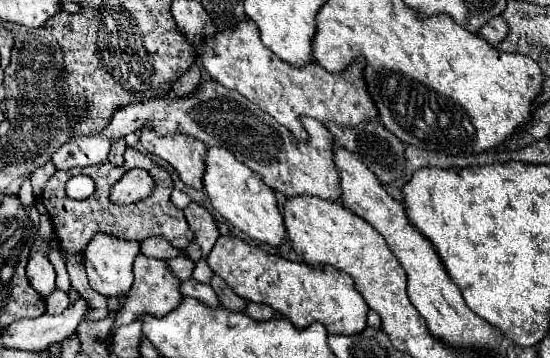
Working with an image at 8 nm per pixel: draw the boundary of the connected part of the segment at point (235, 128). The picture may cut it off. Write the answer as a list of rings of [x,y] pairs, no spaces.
[[[207,81],[203,89],[183,99],[151,99],[139,105],[127,105],[117,109],[111,115],[111,121],[95,135],[73,137],[67,145],[61,145],[53,153],[55,169],[71,169],[75,165],[87,167],[105,163],[111,151],[111,143],[115,139],[127,137],[131,131],[141,129],[145,123],[151,123],[157,133],[177,133],[183,131],[187,135],[197,137],[205,145],[223,147],[231,151],[241,163],[251,167],[255,173],[263,177],[263,181],[281,191],[283,195],[315,195],[327,201],[341,201],[339,189],[339,171],[335,169],[333,149],[337,145],[335,137],[329,129],[311,117],[305,117],[305,129],[309,133],[309,143],[297,141],[283,125],[279,125],[269,113],[255,107],[249,99],[241,97],[241,93],[225,89],[217,81]]]

